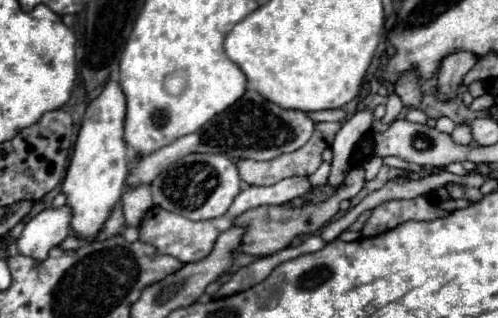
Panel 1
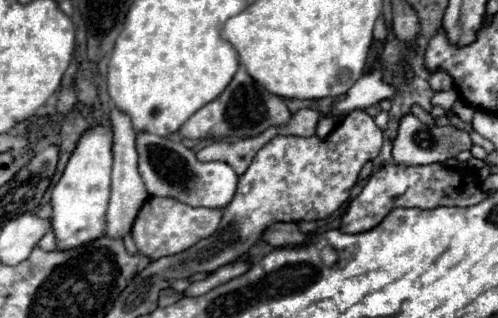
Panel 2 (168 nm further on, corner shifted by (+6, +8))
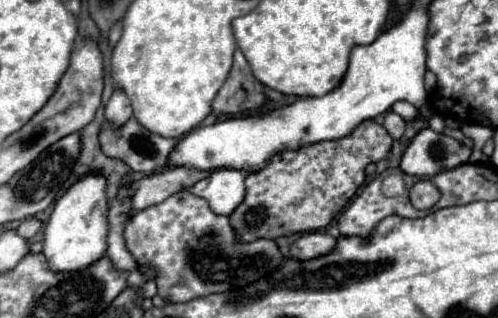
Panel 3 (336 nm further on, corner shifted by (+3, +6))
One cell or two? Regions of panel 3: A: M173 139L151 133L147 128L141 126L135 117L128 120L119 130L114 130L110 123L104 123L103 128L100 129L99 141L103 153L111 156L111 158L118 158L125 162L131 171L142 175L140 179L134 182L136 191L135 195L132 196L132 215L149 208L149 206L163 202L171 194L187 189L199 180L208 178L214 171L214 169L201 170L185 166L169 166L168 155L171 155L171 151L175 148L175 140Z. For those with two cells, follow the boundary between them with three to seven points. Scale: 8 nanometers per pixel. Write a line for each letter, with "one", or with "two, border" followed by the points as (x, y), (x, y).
A: two, border (169, 166), (162, 170), (142, 175)

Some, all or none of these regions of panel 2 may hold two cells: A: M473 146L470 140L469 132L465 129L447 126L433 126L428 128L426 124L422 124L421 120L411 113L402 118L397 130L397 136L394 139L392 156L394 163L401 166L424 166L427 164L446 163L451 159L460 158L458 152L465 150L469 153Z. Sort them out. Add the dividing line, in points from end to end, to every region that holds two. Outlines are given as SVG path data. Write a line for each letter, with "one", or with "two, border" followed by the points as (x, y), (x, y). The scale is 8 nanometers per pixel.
A: one

